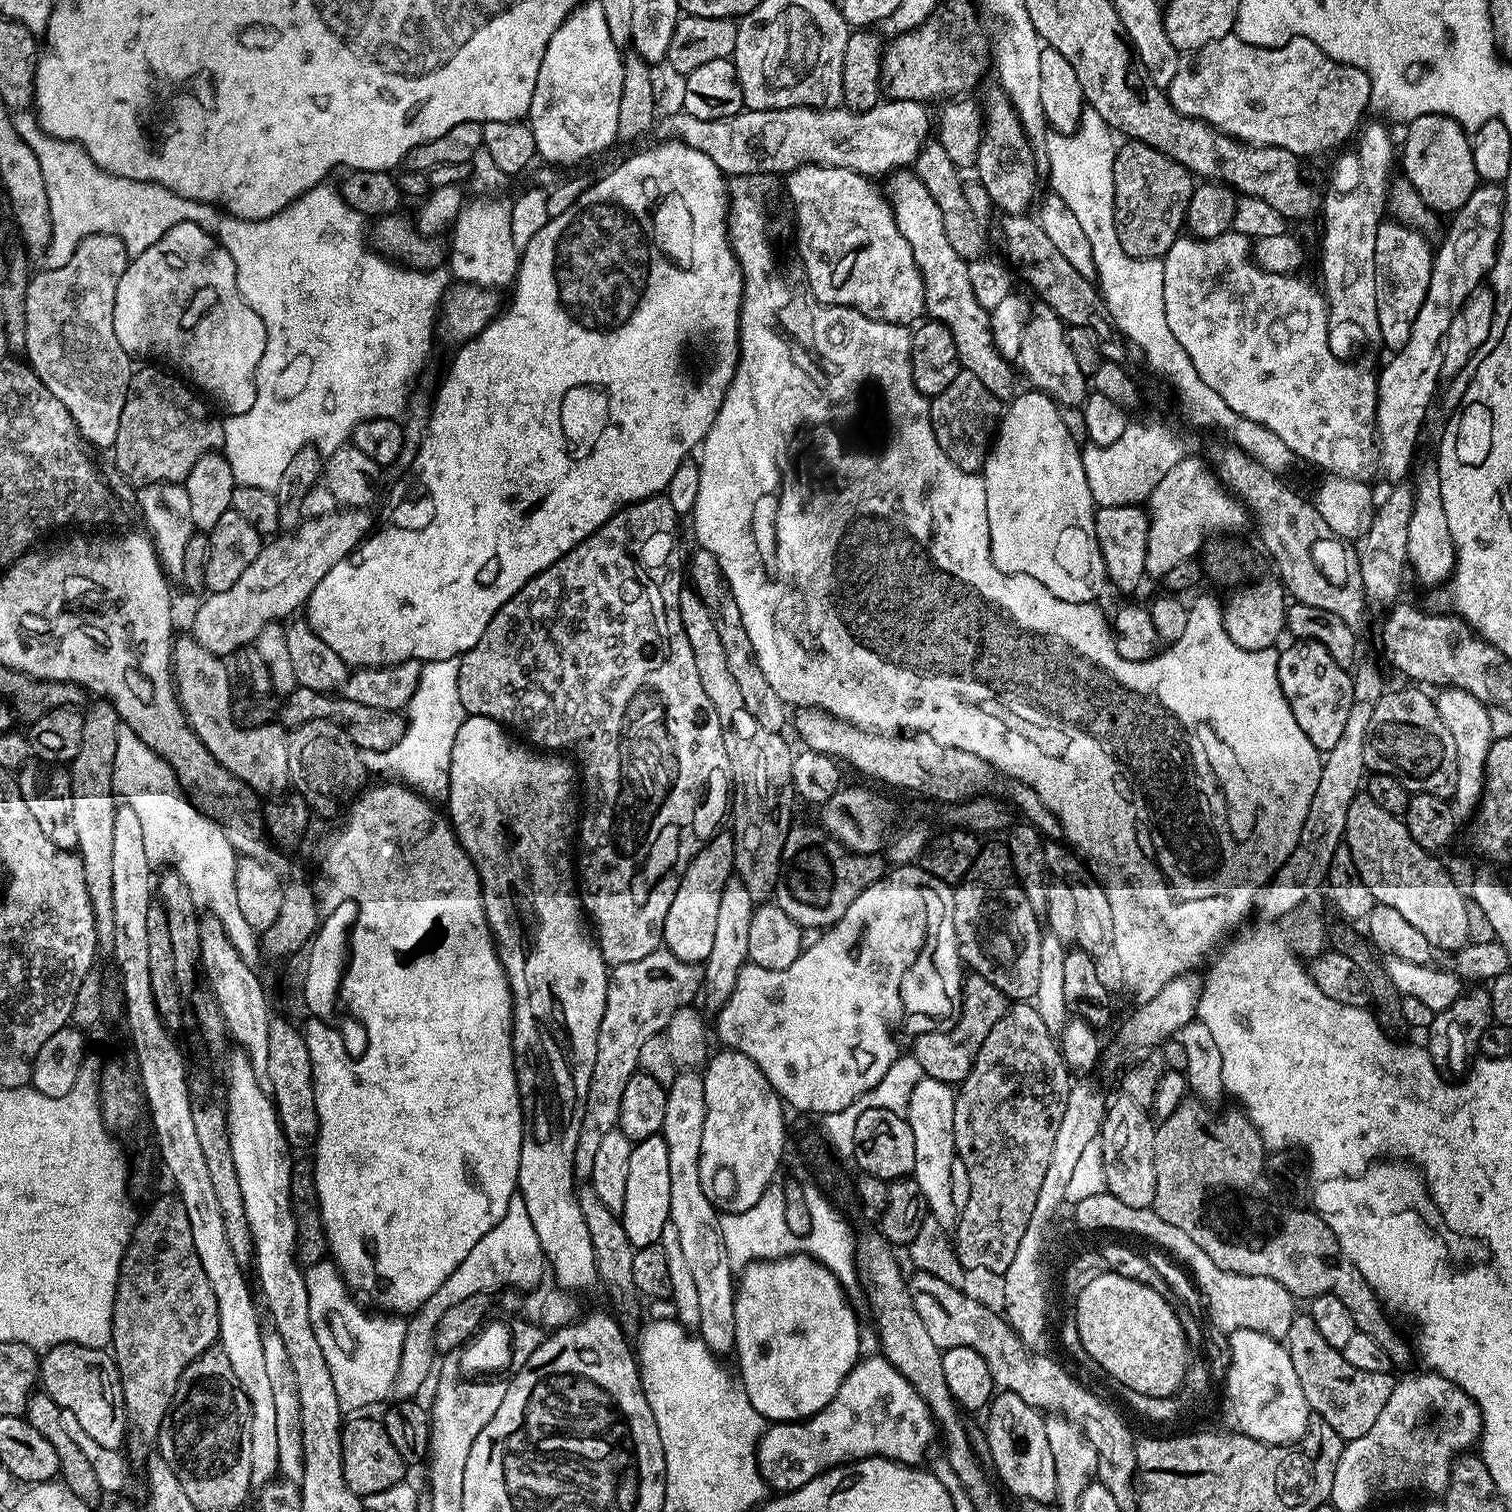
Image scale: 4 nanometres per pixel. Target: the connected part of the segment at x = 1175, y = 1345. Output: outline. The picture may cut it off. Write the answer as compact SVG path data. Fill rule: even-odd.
M1106 1272L1098 1275L1093 1281L1086 1284L1085 1288L1078 1294L1074 1303L1076 1308L1077 1332L1081 1338L1081 1344L1086 1350L1086 1354L1098 1362L1101 1373L1104 1376L1108 1375L1110 1379L1117 1380L1116 1384L1119 1387L1129 1387L1131 1391L1137 1391L1138 1394L1144 1394L1154 1399L1162 1399L1164 1397L1174 1397L1179 1391L1181 1384L1184 1383L1184 1376L1190 1363L1190 1349L1184 1339L1183 1328L1180 1325L1180 1320L1177 1316L1177 1309L1170 1302L1166 1302L1162 1294L1152 1290L1148 1285L1142 1285L1141 1282L1131 1281L1130 1278L1124 1278L1120 1273Z

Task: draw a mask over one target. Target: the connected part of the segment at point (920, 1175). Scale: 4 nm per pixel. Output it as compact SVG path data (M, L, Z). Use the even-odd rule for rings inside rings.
M923 1078L909 1096L906 1113L910 1130L914 1130L914 1170L911 1179L918 1182L918 1190L922 1190L931 1216L938 1218L938 1222L949 1230L955 1229L958 1219L958 1209L950 1195L950 1166L954 1166L958 1158L954 1142L955 1101L953 1085Z

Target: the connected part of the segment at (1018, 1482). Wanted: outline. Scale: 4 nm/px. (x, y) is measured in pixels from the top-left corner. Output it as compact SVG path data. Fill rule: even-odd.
M1003 1390L993 1395L986 1415L986 1435L992 1455L991 1467L994 1472L996 1468L995 1475L998 1480L1000 1475L999 1483L1005 1489L1008 1487L1016 1498L1053 1503L1056 1498L1054 1457L1050 1454L1050 1442L1046 1442L1045 1417L1037 1409L1022 1402L1018 1394Z

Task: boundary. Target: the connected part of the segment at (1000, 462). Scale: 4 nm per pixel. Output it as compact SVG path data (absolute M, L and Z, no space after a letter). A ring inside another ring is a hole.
M1021 391L1007 405L982 469L986 486L986 518L992 535L992 565L1006 574L1033 576L1046 586L1046 590L1050 590L1050 594L1054 594L1054 598L1062 598L1062 602L1091 604L1099 601L1099 596L1106 589L1108 571L1096 537L1096 514L1090 482L1086 482L1086 470L1080 457L1082 448L1076 445L1060 413L1063 412L1061 405L1045 392L1027 391Z

